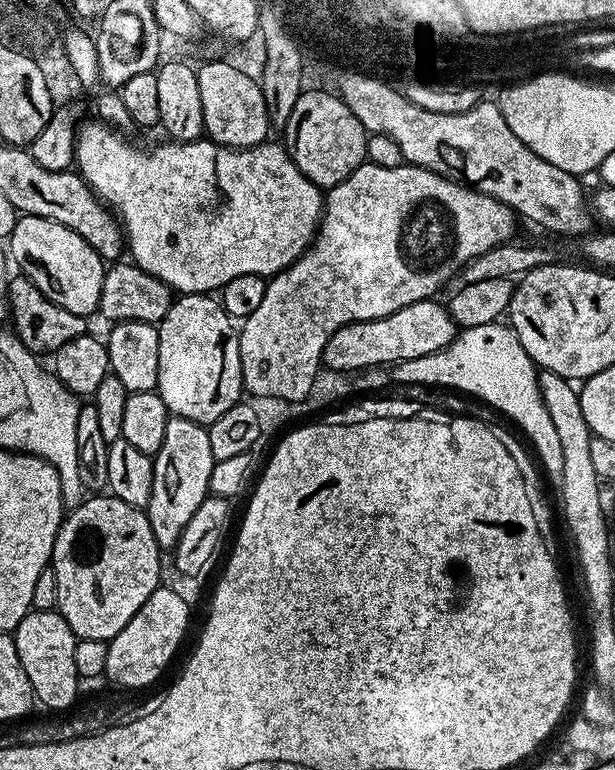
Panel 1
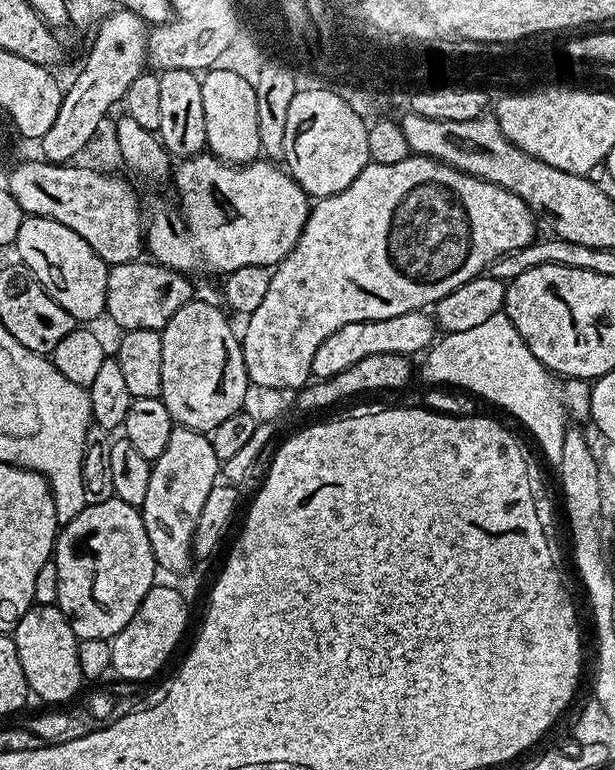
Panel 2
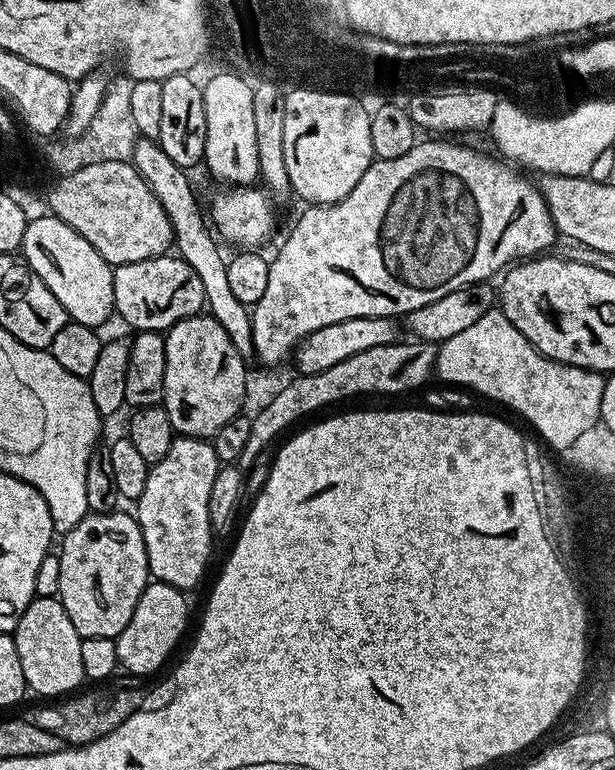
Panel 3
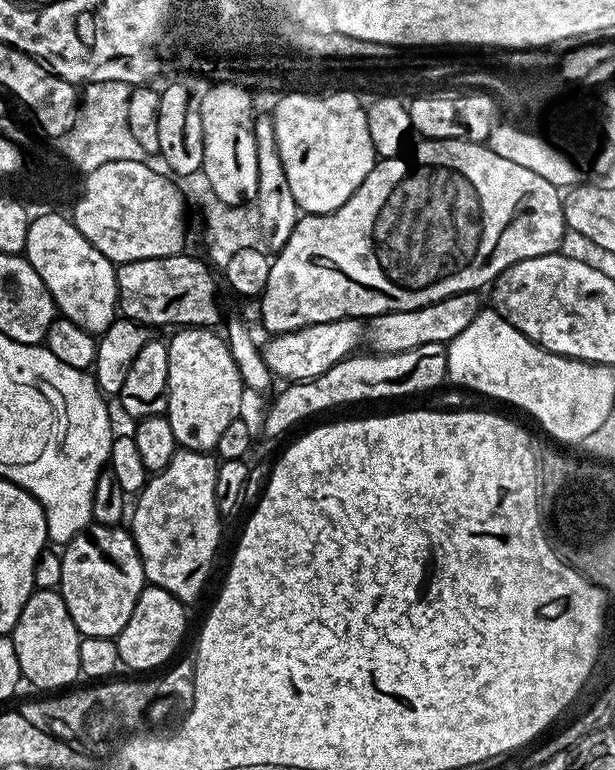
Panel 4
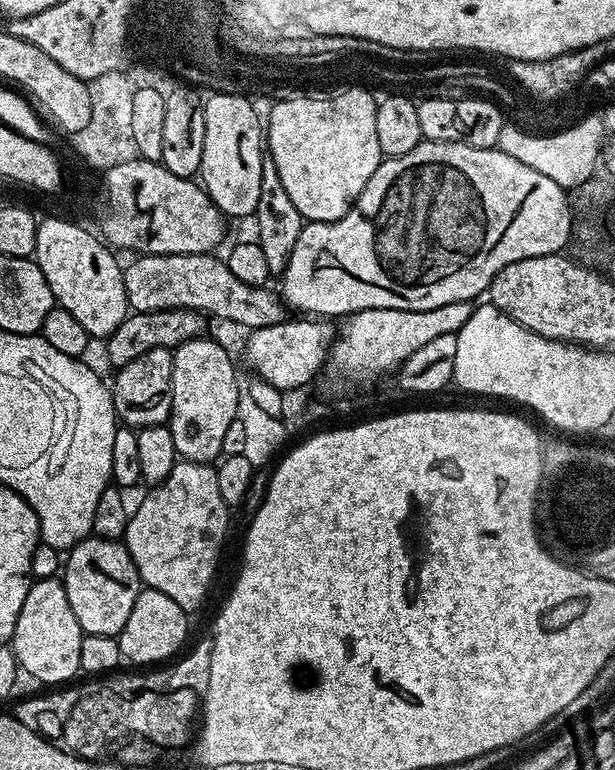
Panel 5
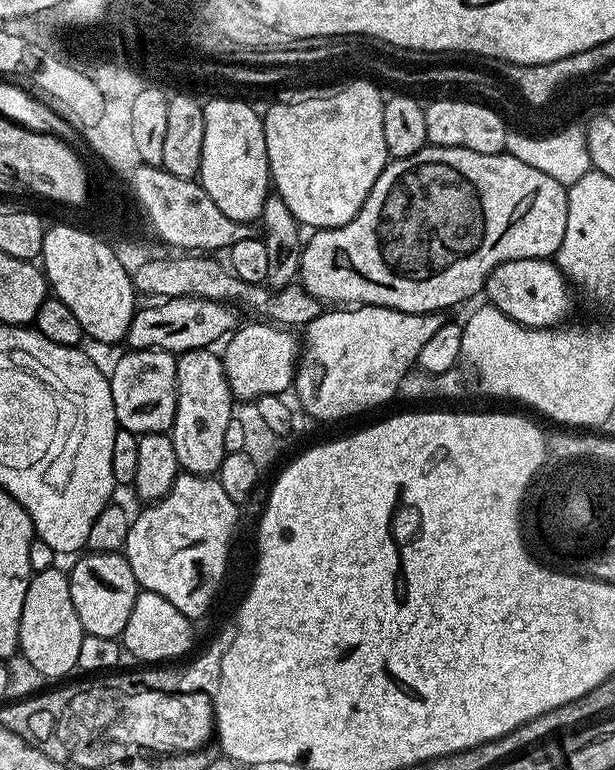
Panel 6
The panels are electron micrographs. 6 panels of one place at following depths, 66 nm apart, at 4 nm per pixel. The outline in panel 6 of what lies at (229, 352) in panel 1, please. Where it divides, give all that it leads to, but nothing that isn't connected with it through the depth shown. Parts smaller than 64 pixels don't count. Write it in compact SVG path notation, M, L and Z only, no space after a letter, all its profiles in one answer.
M199 348L176 356L176 413L170 429L181 469L199 476L219 473L224 457L226 426L234 418L234 397L228 389L224 362L215 351Z

